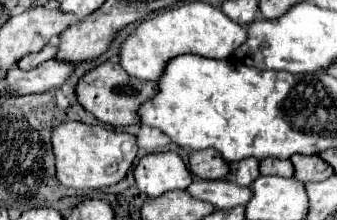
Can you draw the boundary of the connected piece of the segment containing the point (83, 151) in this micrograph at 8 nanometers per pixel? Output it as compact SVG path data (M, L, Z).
M63 121L51 131L57 181L71 189L99 189L119 183L133 167L137 155L135 135L105 125Z

